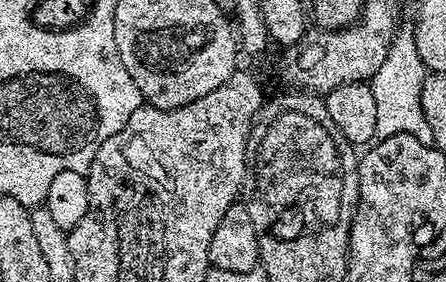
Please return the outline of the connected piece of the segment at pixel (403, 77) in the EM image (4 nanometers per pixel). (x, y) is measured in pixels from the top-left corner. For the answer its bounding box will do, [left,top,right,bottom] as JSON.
[370,23,430,138]

